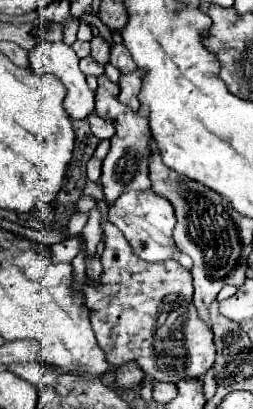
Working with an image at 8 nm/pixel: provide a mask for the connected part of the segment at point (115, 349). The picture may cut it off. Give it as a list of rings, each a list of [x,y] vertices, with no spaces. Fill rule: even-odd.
[[[98,202],[98,204],[102,212],[102,230],[106,234],[106,248],[100,256],[102,276],[98,284],[86,278],[82,288],[98,344],[106,352],[108,364],[120,366],[126,362],[136,362],[148,376],[162,382],[178,382],[182,378],[202,378],[206,370],[210,370],[214,364],[216,346],[214,346],[212,328],[202,322],[202,318],[198,316],[192,304],[192,292],[194,292],[192,274],[186,268],[182,268],[176,260],[166,260],[160,264],[148,264],[140,260],[126,244],[122,232],[118,232],[118,228],[106,220],[108,204],[106,202]]]

